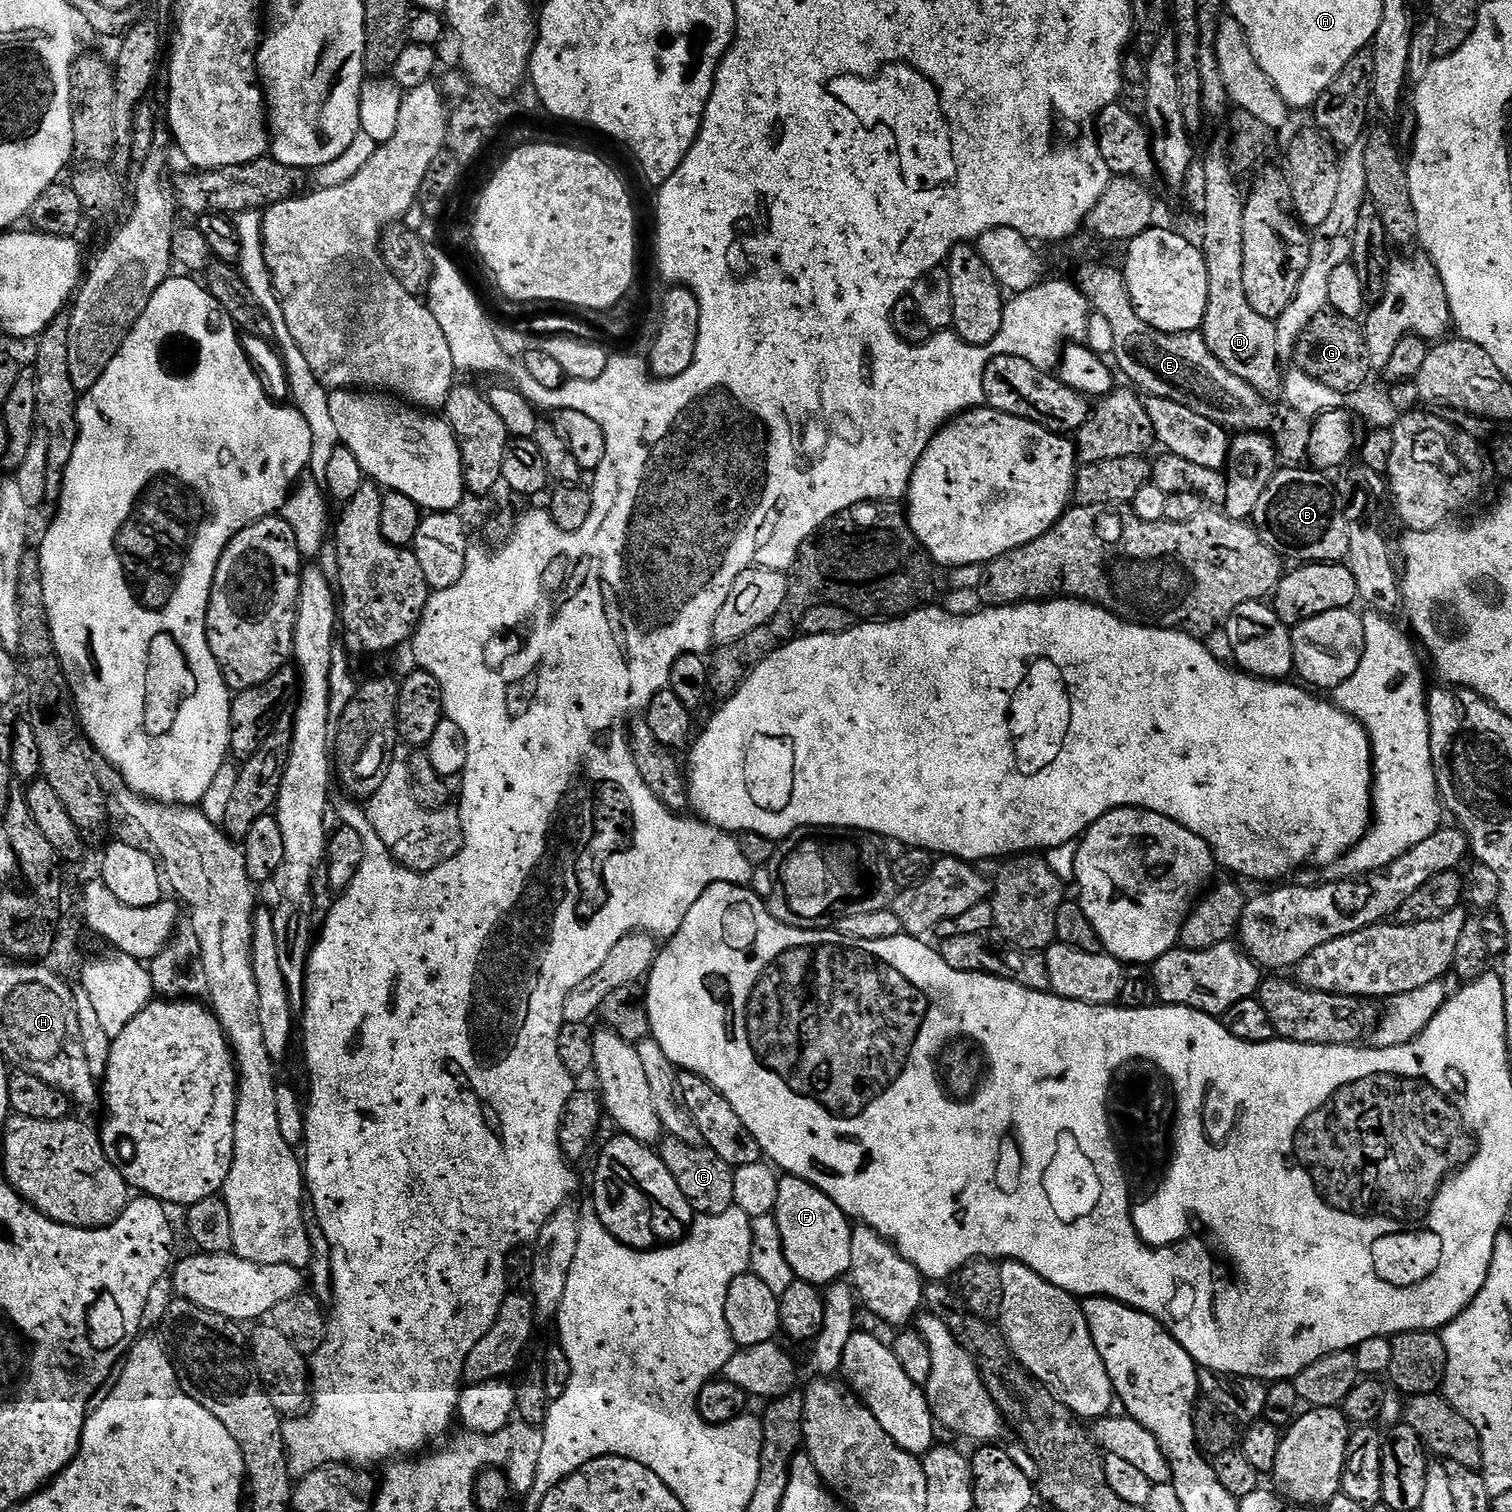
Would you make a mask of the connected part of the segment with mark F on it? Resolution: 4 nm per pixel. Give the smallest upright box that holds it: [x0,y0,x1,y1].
[774,1175,852,1286]

